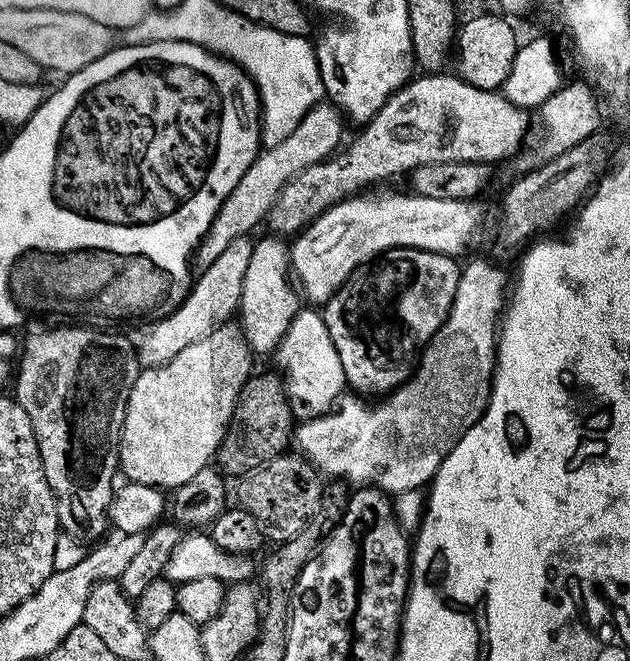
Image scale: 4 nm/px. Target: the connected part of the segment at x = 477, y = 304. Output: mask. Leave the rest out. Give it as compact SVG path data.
M478 258L468 264L464 264L461 269L461 274L458 282L458 290L455 291L454 302L451 304L451 312L447 316L446 322L437 333L437 337L432 340L424 349L421 349L421 354L418 358L418 365L415 367L412 375L396 389L395 392L389 392L379 402L369 403L367 399L361 398L356 394L348 394L337 403L336 407L331 412L327 412L324 416L314 416L303 421L304 425L297 427L294 432L294 444L297 444L299 455L307 460L317 473L323 474L328 478L335 478L340 482L347 482L352 486L375 486L382 489L383 492L389 494L399 494L404 491L414 491L425 487L431 479L436 475L436 472L445 460L450 450L460 440L462 434L466 432L484 413L488 406L488 398L491 392L492 376L496 367L496 349L498 347L498 319L503 313L506 304L506 286L510 284L510 278L505 272L492 262L488 262L482 258Z

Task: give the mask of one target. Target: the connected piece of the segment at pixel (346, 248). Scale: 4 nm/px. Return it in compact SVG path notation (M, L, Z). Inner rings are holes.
M356 196L326 209L291 241L291 271L300 279L298 288L323 306L352 277L357 268L392 248L417 248L460 258L484 228L484 208L479 199L410 196Z

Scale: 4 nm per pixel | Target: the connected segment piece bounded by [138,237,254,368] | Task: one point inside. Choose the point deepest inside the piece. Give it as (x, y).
(215, 298)

